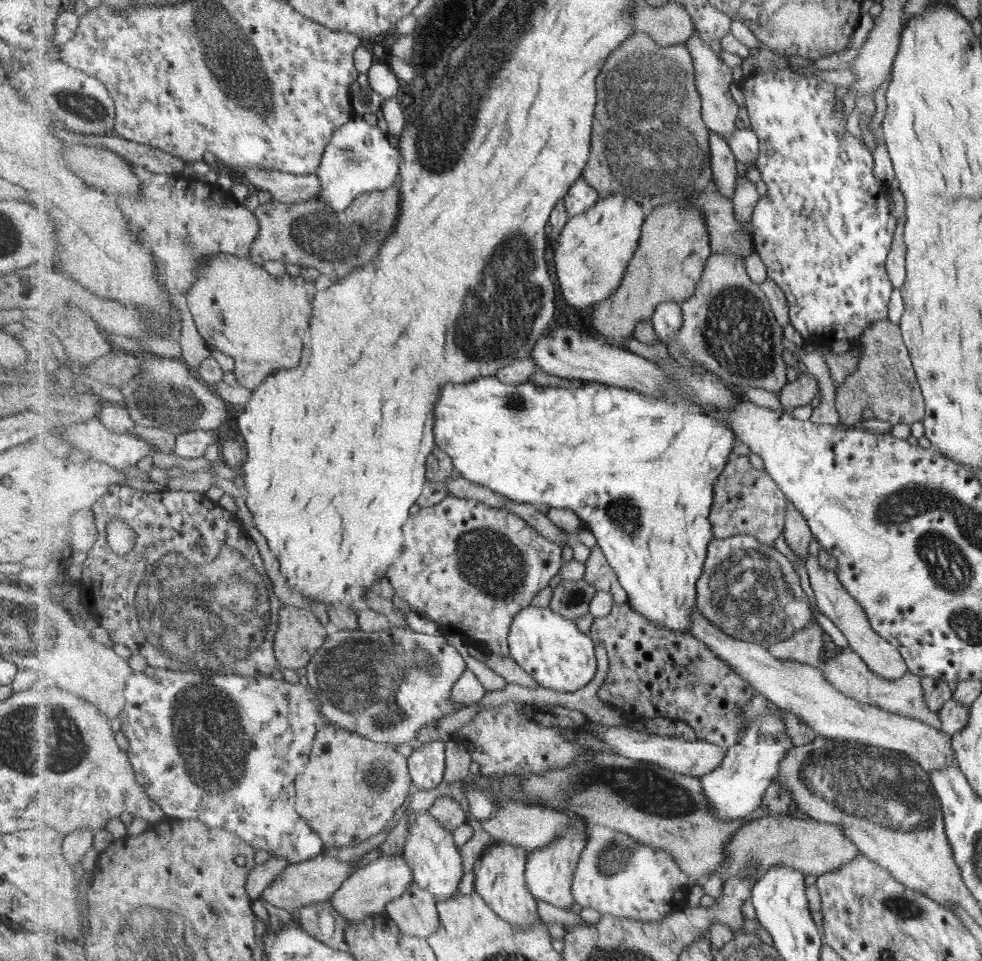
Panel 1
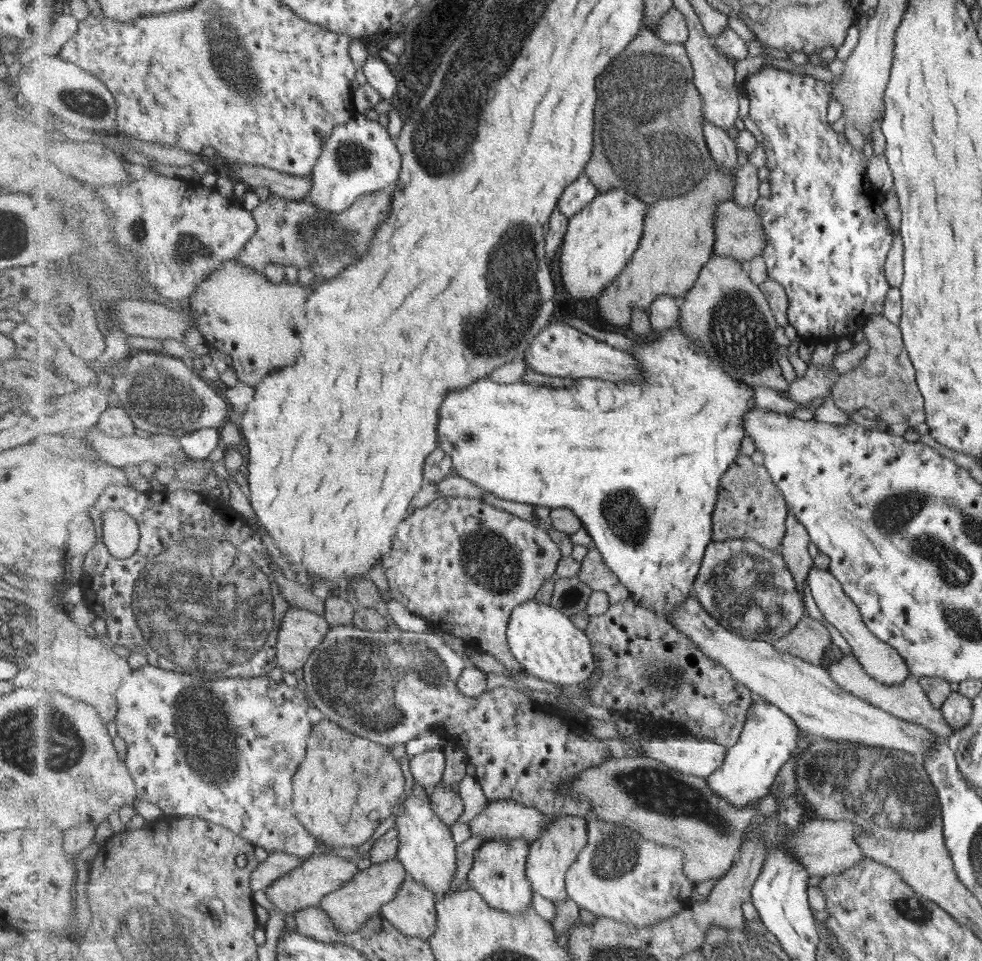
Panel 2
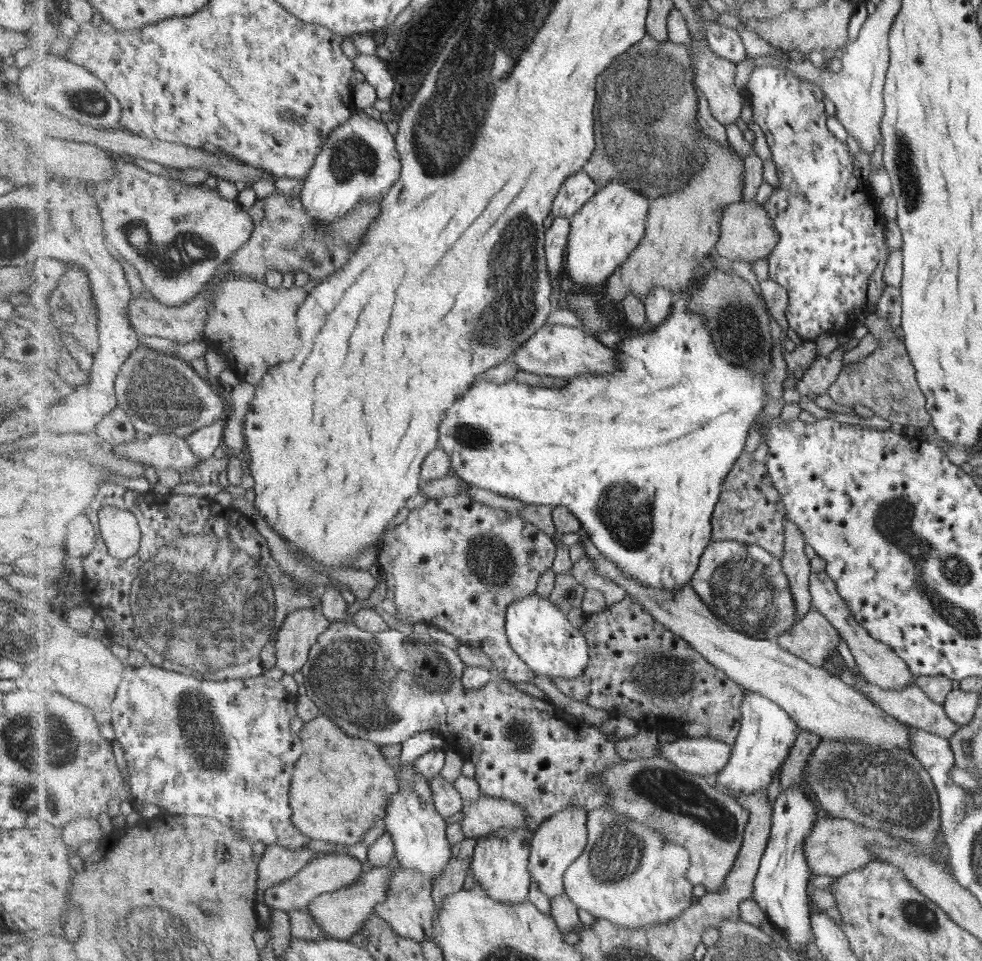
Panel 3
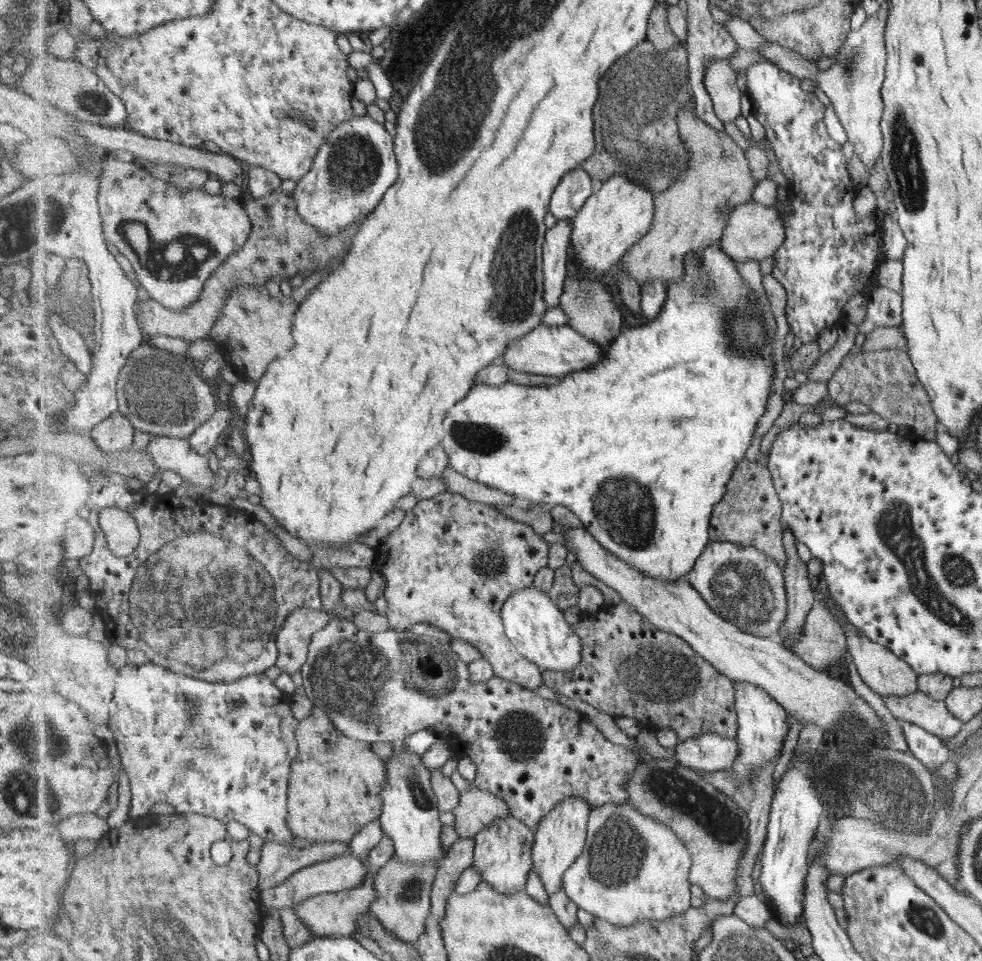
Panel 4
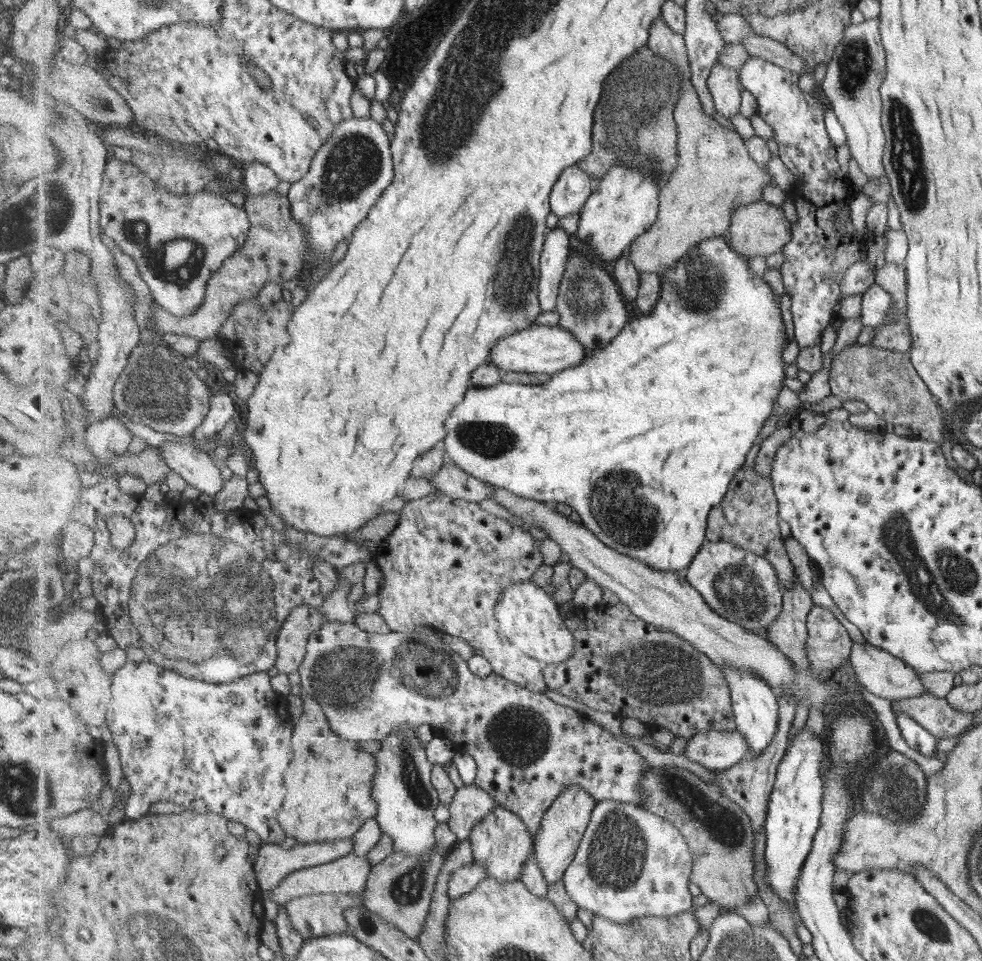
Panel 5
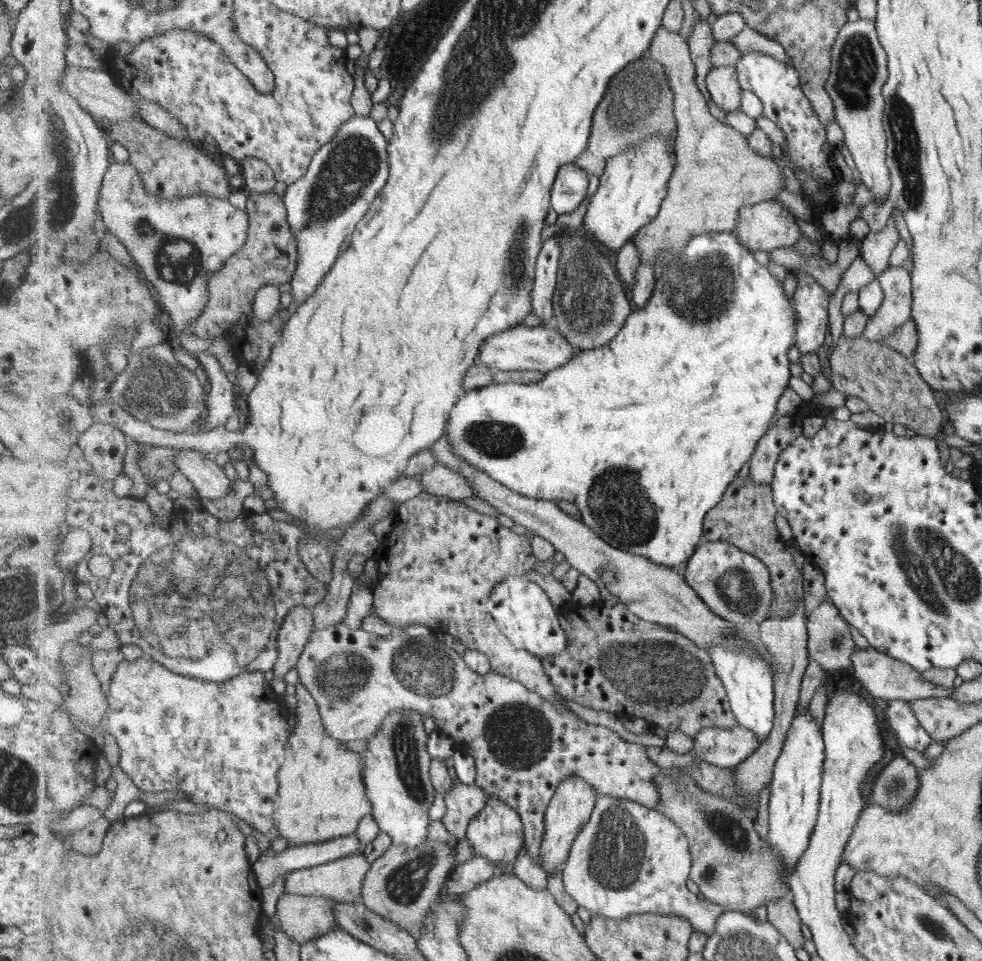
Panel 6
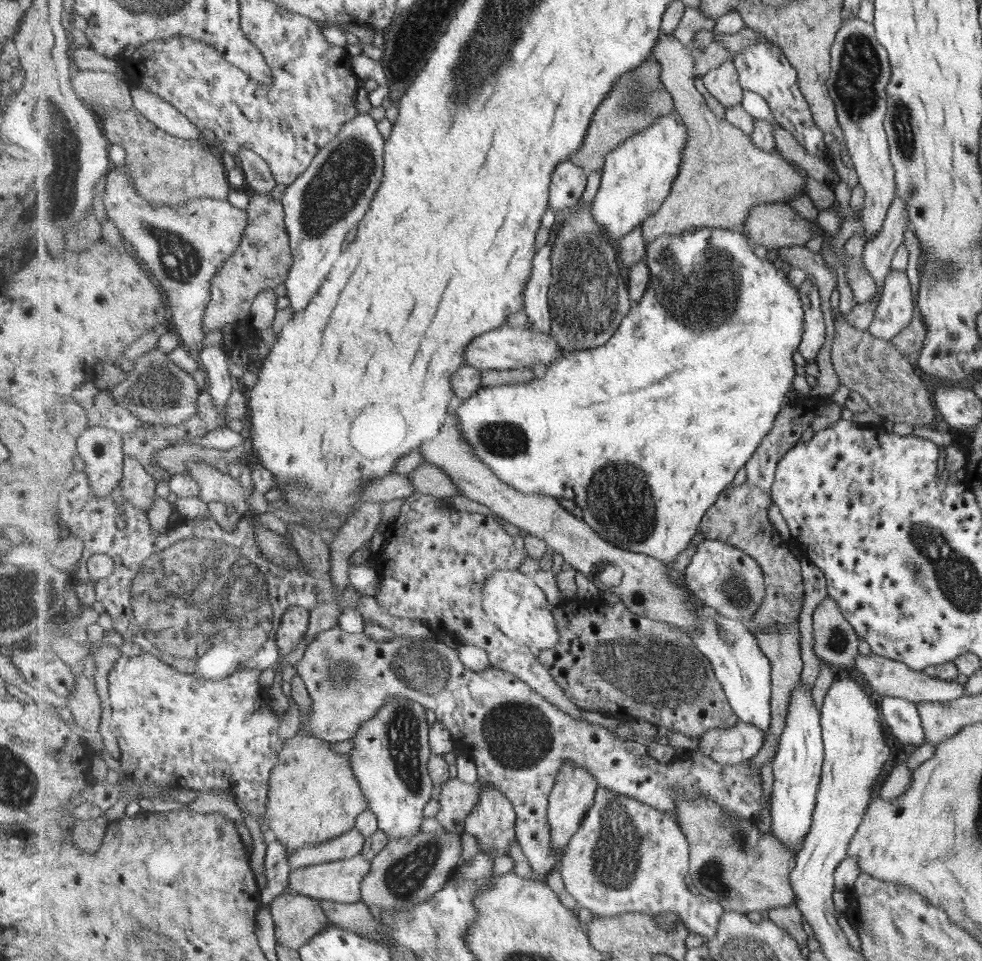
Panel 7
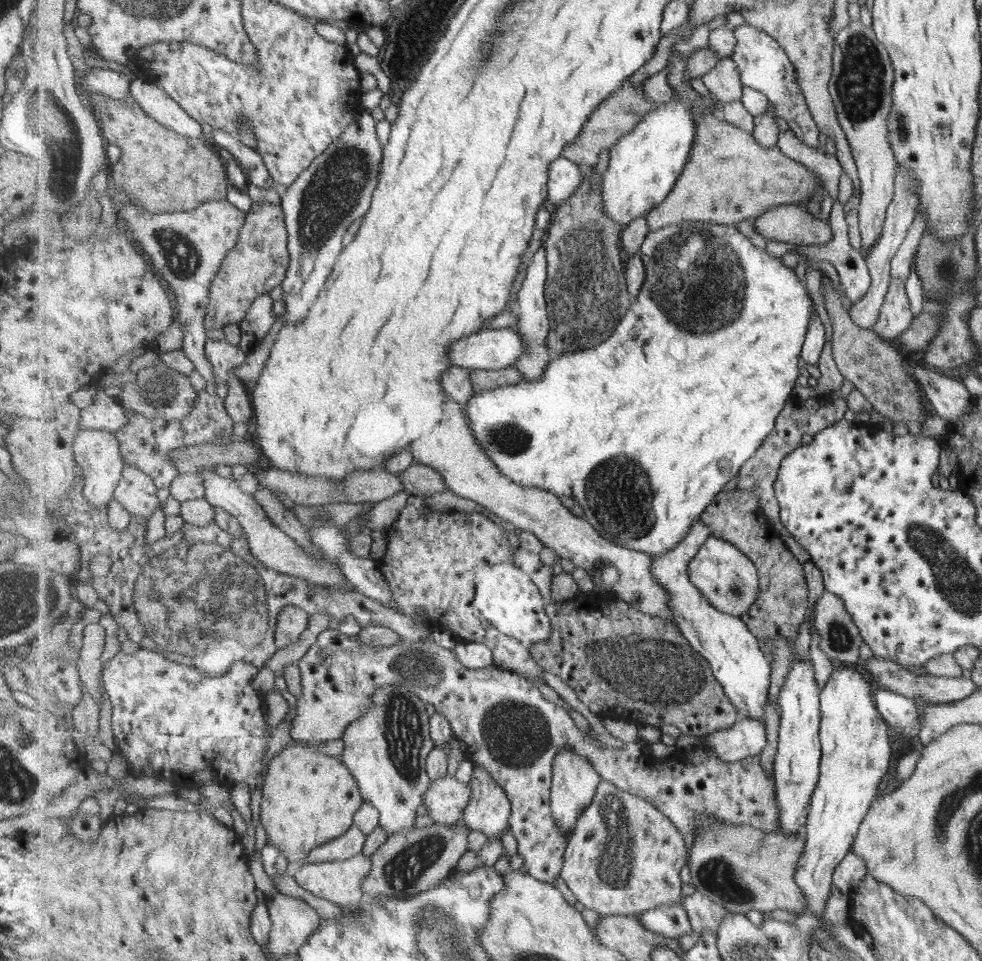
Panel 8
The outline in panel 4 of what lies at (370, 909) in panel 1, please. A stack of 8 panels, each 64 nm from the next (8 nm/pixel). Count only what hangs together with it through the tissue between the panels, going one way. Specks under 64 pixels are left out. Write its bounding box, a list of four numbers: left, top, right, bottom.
[292,869,378,937]

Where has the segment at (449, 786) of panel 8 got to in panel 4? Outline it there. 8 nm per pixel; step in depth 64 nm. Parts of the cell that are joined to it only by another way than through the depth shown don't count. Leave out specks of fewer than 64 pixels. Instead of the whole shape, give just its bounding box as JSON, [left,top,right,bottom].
[452,786,512,839]

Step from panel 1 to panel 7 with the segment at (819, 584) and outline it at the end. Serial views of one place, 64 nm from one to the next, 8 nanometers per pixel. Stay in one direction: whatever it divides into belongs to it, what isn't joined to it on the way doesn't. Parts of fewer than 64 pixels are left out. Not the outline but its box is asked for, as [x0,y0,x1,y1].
[856,652,964,704]

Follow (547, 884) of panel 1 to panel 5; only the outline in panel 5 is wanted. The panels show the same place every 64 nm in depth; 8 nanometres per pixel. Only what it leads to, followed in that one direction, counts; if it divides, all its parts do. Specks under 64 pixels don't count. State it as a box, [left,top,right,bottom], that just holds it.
[534,786,597,885]

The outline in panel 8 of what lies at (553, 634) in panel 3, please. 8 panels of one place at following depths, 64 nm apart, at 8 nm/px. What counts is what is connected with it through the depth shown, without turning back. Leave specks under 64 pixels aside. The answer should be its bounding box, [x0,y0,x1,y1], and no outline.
[475,562,554,648]

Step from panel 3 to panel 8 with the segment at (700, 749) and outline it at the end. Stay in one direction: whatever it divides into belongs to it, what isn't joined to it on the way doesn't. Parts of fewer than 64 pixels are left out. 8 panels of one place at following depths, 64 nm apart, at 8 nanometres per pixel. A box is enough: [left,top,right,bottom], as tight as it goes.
[705,718,767,762]

